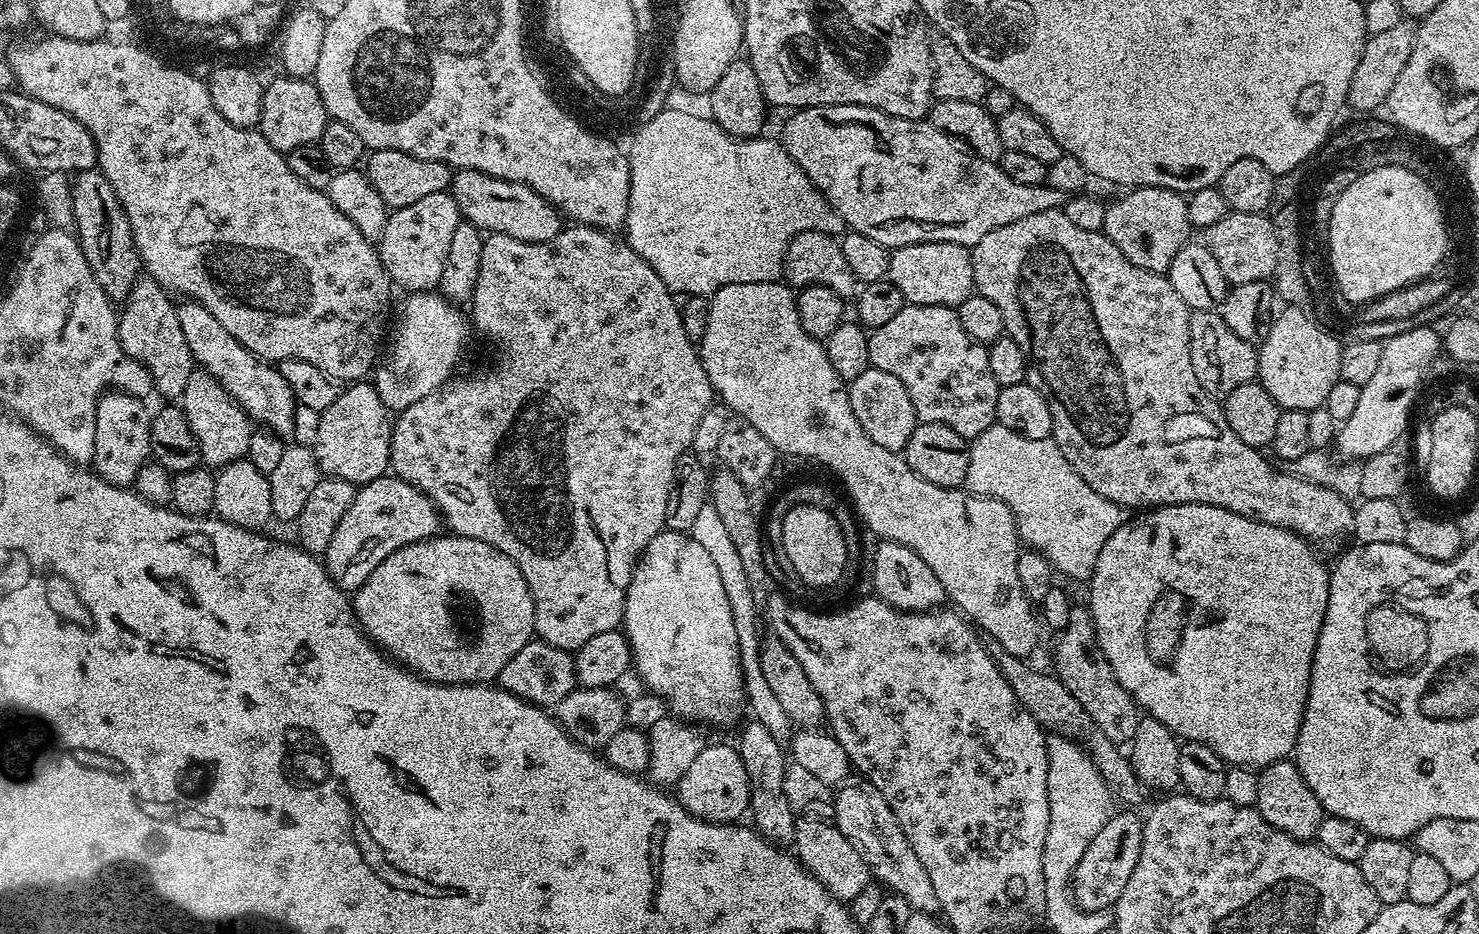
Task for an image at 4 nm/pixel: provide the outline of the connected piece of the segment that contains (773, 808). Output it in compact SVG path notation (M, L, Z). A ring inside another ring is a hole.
M754 719L747 721L748 725L740 732L740 744L738 751L742 762L748 771L748 781L752 784L752 802L750 805L751 823L757 832L765 840L771 842L773 846L788 846L792 844L794 838L794 822L796 812L792 804L788 801L788 796L784 793L784 760L786 764L786 752L782 749L781 741L766 730Z

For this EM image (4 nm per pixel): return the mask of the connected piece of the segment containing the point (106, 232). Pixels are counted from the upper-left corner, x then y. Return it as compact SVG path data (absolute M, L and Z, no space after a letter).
M99 170L75 173L70 187L74 232L80 241L82 254L86 254L86 262L90 262L94 278L109 300L123 302L136 285L142 265L136 254L130 222L118 202L118 194L114 194L114 186L110 186L108 179Z

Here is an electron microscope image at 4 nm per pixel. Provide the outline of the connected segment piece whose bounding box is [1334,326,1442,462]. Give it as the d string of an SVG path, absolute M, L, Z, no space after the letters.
M1425 326L1415 328L1406 334L1392 334L1382 350L1382 359L1376 369L1376 373L1370 377L1370 382L1360 385L1358 394L1358 407L1350 418L1346 418L1339 425L1334 439L1334 448L1341 452L1341 457L1352 462L1363 462L1368 457L1387 452L1393 447L1392 444L1408 428L1408 411L1412 408L1412 403L1416 400L1416 383L1420 380L1420 375L1425 375L1426 370L1431 369L1432 360L1439 357L1442 352L1442 345L1436 340L1434 328Z

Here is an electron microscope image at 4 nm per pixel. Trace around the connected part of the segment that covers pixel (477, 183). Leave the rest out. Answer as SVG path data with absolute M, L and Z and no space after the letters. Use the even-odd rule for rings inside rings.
M458 168L453 171L450 191L461 217L485 234L497 232L522 242L550 242L550 238L562 231L559 210L522 182L494 178L482 174L482 170Z

